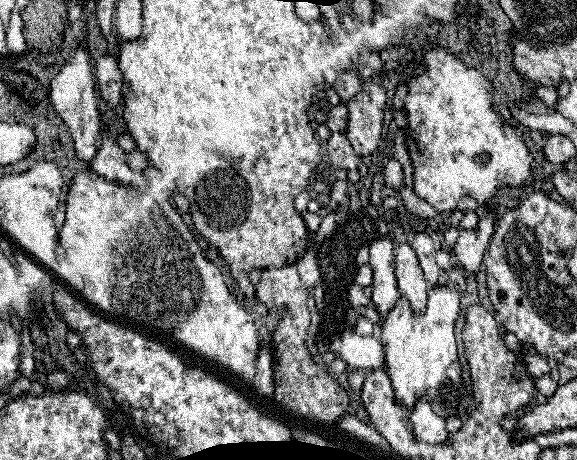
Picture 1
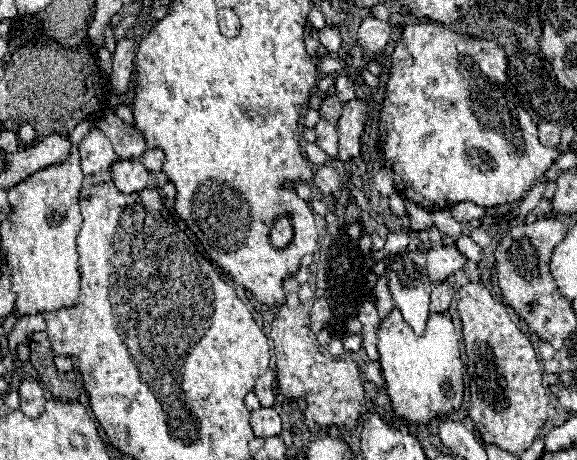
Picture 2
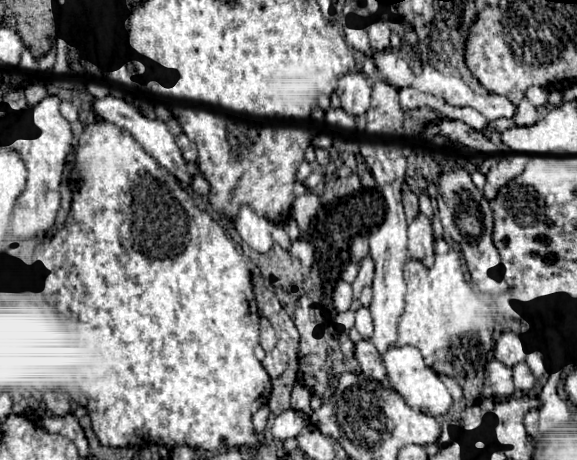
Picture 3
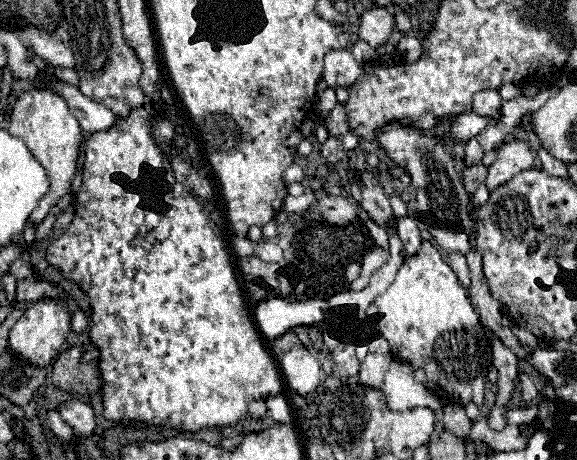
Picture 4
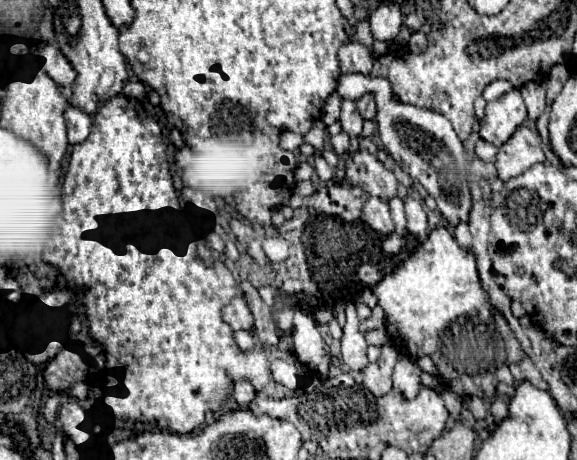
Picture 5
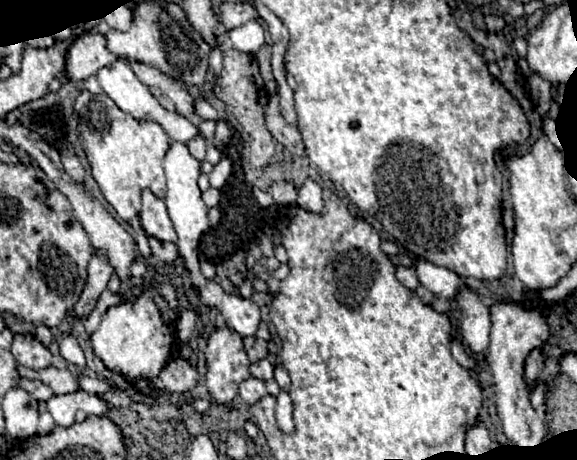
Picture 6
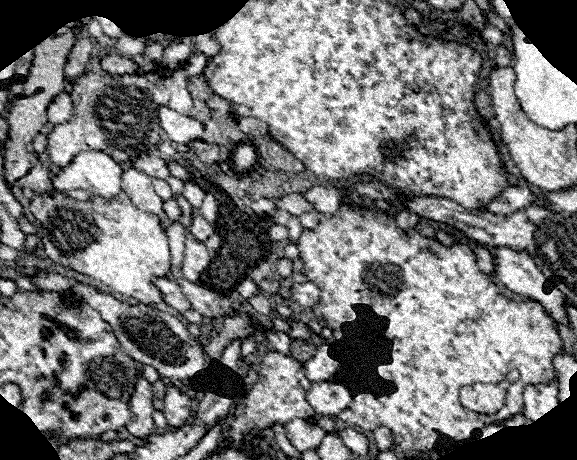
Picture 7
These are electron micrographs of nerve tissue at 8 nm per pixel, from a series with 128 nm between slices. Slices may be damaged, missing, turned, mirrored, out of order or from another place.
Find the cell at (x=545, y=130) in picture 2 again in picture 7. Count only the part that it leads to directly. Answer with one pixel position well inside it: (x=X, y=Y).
(x=79, y=454)

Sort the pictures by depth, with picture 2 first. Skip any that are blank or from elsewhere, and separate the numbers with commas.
2, 1, 6, 3, 7, 4, 5

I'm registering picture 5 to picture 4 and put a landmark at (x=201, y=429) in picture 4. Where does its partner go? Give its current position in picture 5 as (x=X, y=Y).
(x=188, y=433)

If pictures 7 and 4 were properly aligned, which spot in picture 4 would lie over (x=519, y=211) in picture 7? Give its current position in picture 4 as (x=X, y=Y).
(x=105, y=106)

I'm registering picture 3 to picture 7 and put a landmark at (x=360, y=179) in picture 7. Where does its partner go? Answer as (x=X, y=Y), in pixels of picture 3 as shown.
(x=201, y=214)

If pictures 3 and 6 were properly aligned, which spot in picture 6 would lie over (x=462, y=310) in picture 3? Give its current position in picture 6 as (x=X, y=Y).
(x=102, y=164)

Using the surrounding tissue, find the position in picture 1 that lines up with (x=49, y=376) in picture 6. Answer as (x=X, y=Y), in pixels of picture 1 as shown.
(x=550, y=130)

